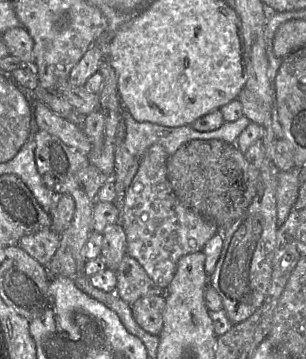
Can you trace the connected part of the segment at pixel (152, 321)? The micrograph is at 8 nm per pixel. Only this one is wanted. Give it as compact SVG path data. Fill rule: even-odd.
M162 295L141 297L130 307L137 324L147 333L159 336L163 327L165 297Z

